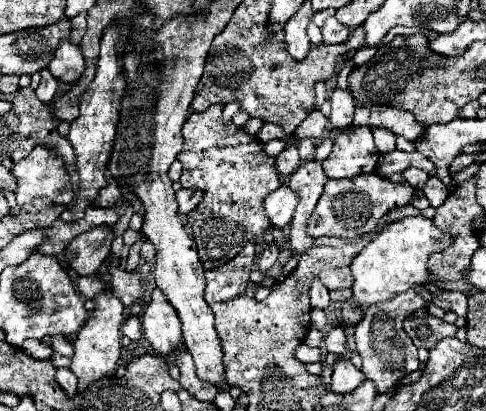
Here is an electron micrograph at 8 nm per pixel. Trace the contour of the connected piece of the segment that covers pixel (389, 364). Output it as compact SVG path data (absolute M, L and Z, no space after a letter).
M410 289L406 293L394 295L390 301L382 305L368 307L364 319L356 325L354 339L356 339L356 351L362 357L362 373L366 375L366 379L376 383L378 391L388 391L392 387L398 387L400 377L420 367L416 357L416 345L404 331L404 319L422 307L424 299L414 289Z

